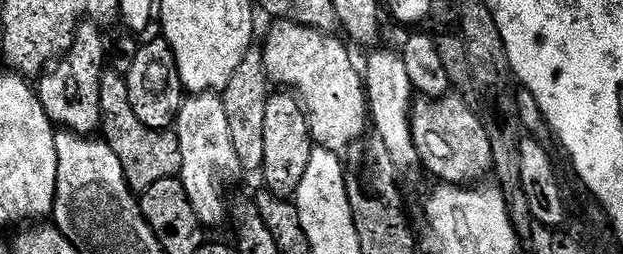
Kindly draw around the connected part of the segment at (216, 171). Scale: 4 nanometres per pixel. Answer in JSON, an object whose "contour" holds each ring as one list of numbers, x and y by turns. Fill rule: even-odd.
{"contour":[[217,94,190,95,185,100,176,120,176,134,180,141,180,157,182,158,181,181,184,193,188,193,188,201,192,201,192,209,196,209,196,217,207,228,217,223,227,222,226,195,222,192,222,182,229,175,239,174,240,168,236,149,232,149,232,133,228,129,228,113,224,113,224,105]]}

